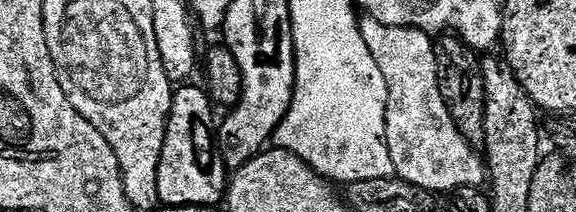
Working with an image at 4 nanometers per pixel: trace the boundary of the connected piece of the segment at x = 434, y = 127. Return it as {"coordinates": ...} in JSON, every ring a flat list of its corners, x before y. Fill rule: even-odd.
{"coordinates":[[366,17,362,21,362,34,368,50,375,56,380,71,388,81,387,132,388,150,391,152,394,173,401,181,412,184,417,189,428,192,452,193,459,187,481,186,487,178,487,164,484,157,473,150,459,130,449,108,449,103,442,96,438,82,440,61,437,52,428,38,426,31,413,27,385,25,377,18]]}

